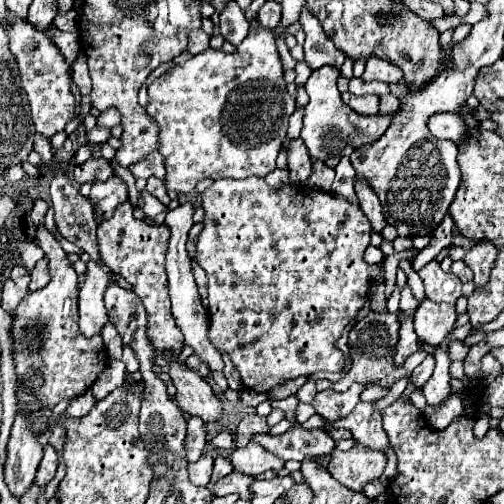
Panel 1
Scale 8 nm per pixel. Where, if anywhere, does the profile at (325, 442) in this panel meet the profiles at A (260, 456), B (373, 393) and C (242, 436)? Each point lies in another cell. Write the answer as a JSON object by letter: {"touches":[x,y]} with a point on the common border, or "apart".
{"A":{"touches":[268,450]},"B":"apart","C":{"touches":[258,434]}}

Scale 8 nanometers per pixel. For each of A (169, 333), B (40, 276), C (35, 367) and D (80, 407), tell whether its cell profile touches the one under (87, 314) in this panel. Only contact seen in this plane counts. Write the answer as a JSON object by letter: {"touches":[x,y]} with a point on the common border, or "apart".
{"A":{"touches":[107,266]},"B":"apart","C":{"touches":[78,318]},"D":"apart"}

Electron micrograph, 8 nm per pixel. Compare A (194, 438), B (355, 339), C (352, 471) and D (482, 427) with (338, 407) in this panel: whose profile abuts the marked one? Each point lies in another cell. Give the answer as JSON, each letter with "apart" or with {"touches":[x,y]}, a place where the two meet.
{"A":"apart","B":{"touches":[346,389]},"C":"apart","D":"apart"}

